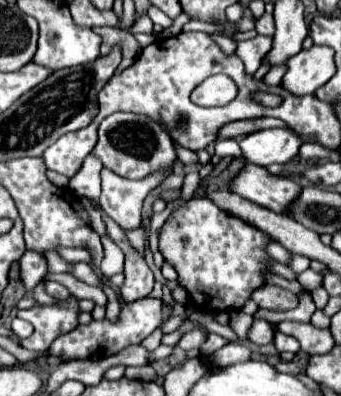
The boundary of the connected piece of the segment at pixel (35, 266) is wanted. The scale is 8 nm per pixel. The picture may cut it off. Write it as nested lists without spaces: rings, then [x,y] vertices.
[[[25,251],[23,257],[19,259],[21,263],[21,277],[23,277],[23,285],[27,295],[33,293],[33,289],[43,281],[45,273],[47,273],[47,259],[41,253],[35,251]]]

